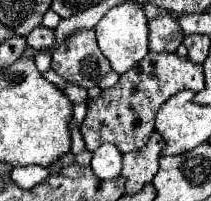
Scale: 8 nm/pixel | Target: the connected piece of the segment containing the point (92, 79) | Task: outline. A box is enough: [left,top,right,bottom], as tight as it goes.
[51,29,111,89]

